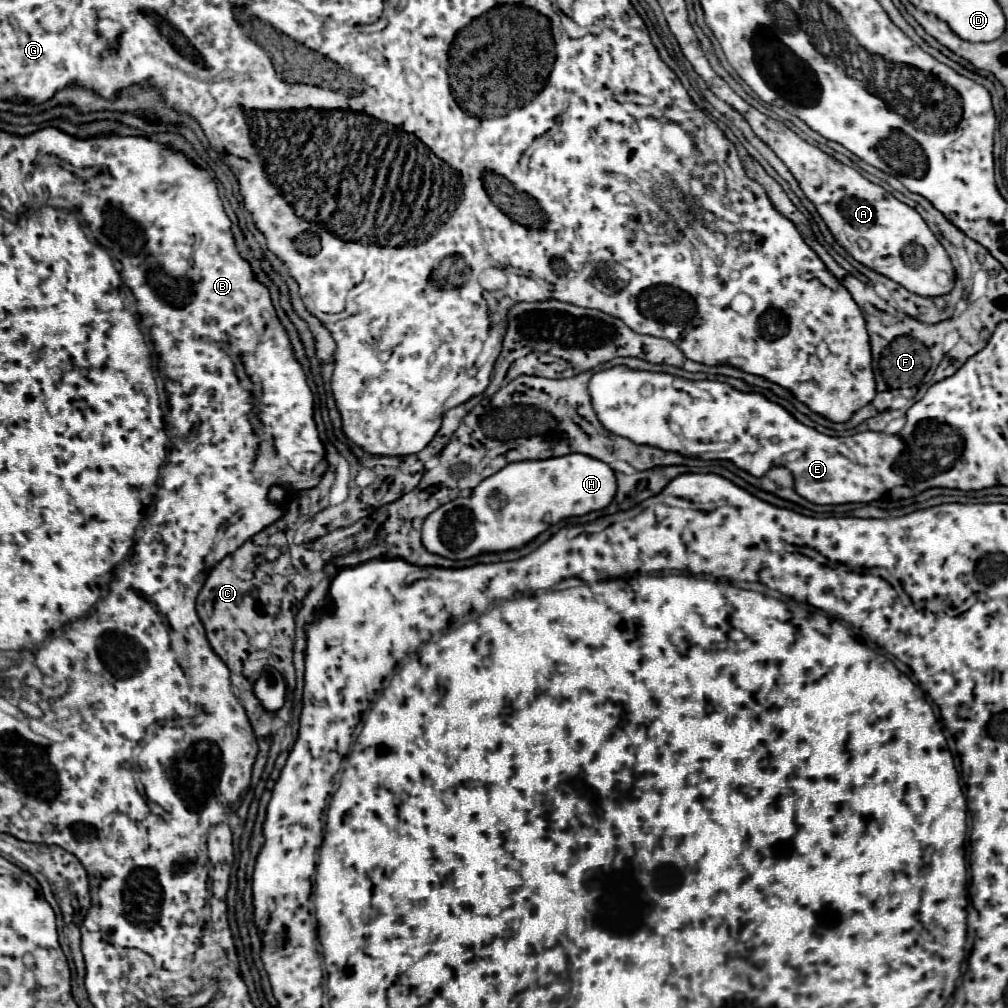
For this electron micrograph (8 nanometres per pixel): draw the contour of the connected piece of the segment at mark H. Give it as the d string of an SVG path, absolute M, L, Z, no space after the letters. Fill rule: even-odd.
M571 453L545 461L509 463L481 481L469 495L461 495L423 523L423 545L429 553L463 561L491 551L521 549L551 523L605 509L617 493L613 469L589 455Z

